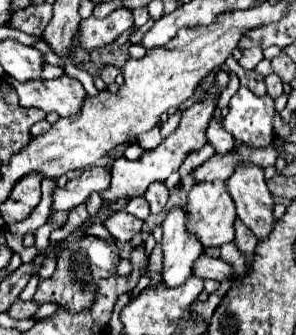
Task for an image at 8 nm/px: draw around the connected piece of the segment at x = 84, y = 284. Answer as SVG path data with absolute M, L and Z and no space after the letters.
M84 237L80 241L72 241L70 245L64 245L62 251L58 253L54 275L50 279L40 281L34 301L38 305L56 303L60 309L64 309L68 313L78 313L78 311L90 309L92 301L96 297L98 281L104 277L116 275L118 263L120 263L120 255L118 255L118 247L114 243L106 243L104 239L98 239L98 237Z

